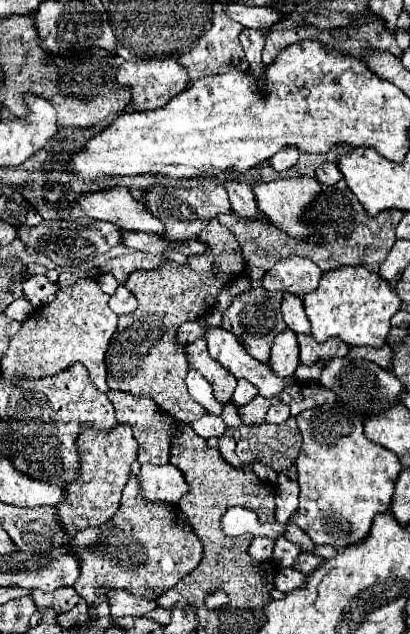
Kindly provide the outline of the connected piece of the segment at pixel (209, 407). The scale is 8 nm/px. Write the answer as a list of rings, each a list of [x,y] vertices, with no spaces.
[[[190,365],[188,377],[186,377],[186,385],[188,385],[188,391],[190,391],[192,399],[198,401],[208,413],[214,413],[214,415],[220,415],[220,413],[222,413],[222,405],[220,405],[220,403],[214,403],[210,383],[208,383],[204,377],[200,377],[200,375],[192,369],[192,365]]]

